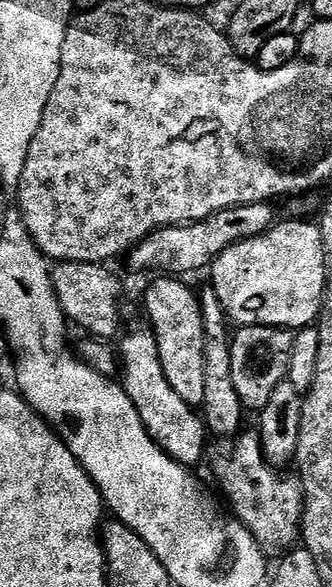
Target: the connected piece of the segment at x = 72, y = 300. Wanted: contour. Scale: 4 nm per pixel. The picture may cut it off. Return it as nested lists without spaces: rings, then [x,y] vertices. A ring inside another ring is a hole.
[[[61,261],[52,269],[52,282],[65,318],[75,328],[77,325],[85,329],[84,333],[93,338],[112,339],[110,337],[115,338],[121,332],[120,285],[104,269],[107,268],[103,264],[84,265],[81,261]]]

